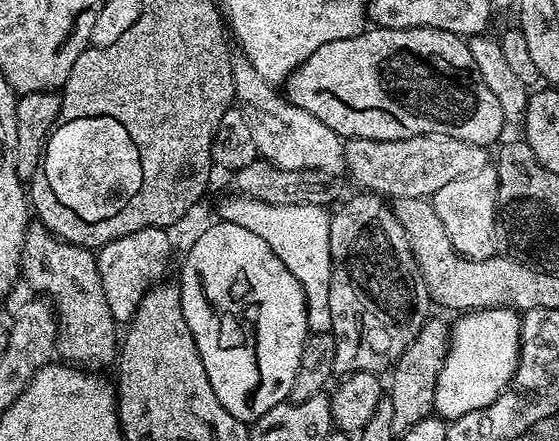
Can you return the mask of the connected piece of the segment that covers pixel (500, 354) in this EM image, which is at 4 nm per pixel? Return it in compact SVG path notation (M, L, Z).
M477 308L462 313L458 319L450 325L447 357L435 387L434 411L448 422L488 408L510 384L519 364L521 316L516 309Z

